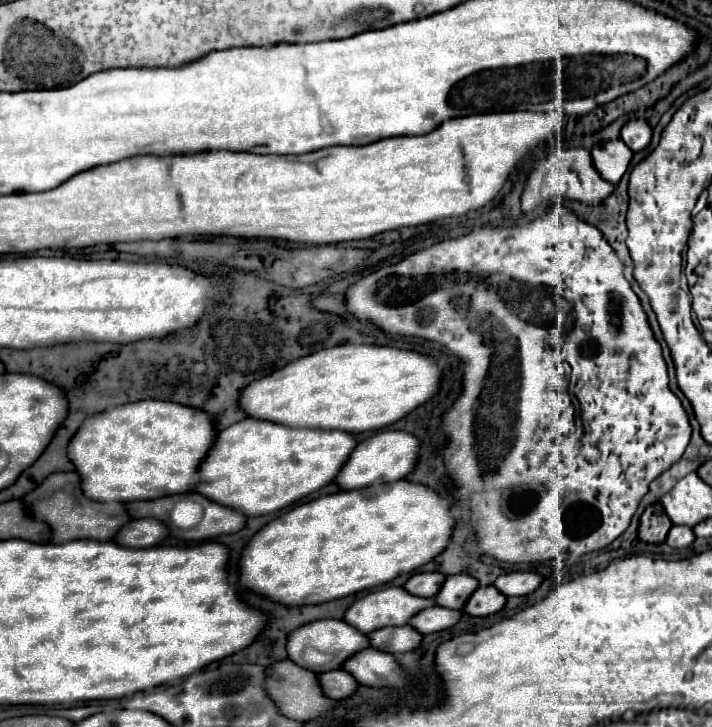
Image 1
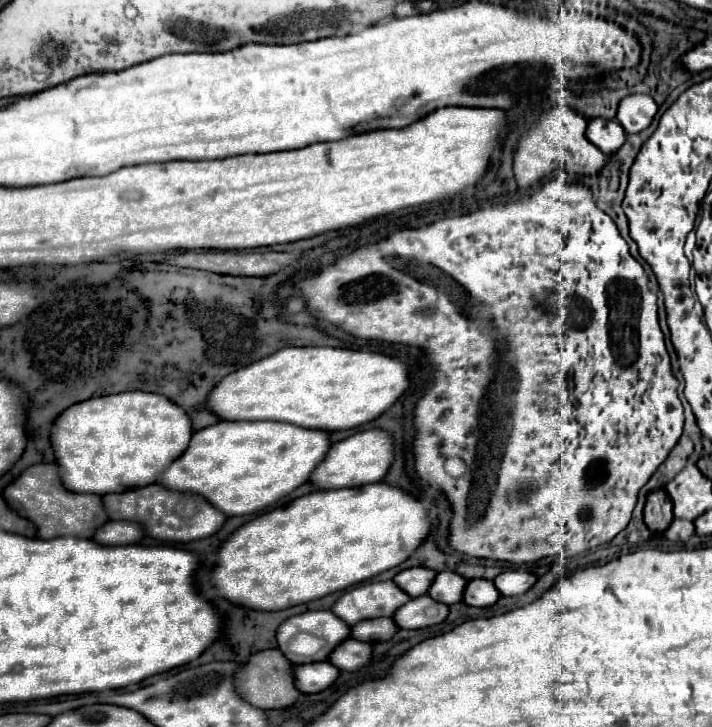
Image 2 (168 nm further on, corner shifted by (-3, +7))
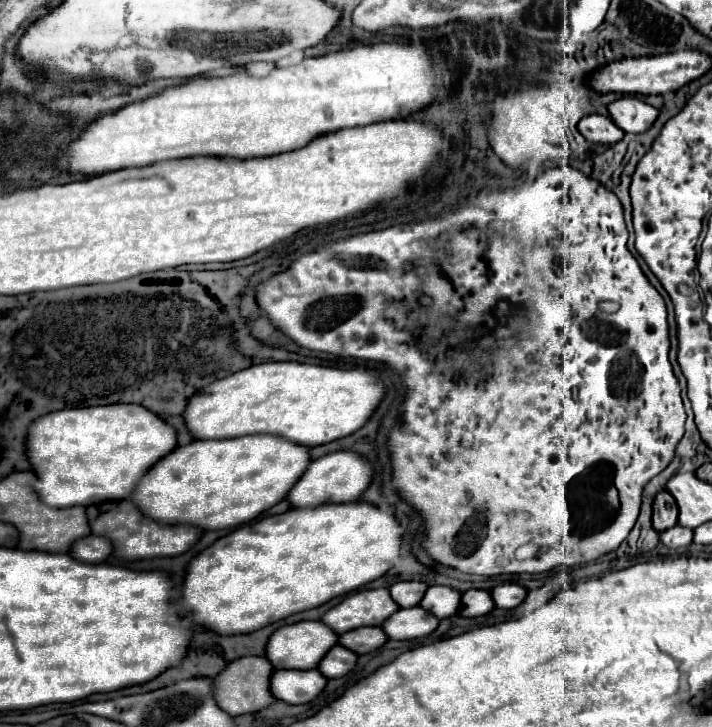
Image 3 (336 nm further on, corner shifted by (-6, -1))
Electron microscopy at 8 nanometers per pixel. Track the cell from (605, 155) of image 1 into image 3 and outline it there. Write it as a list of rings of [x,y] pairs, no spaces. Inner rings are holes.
[[[586,115],[578,121],[578,131],[584,135],[588,143],[614,145],[624,137],[624,131],[618,129],[610,117],[602,115]]]

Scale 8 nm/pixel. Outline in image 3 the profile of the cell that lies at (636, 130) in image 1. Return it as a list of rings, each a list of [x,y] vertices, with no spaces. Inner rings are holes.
[[[630,95],[612,101],[608,105],[608,113],[616,127],[620,127],[624,133],[644,133],[658,117],[656,107]]]

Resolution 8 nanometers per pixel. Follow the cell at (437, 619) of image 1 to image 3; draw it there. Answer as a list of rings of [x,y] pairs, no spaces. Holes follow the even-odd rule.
[[[410,607],[410,609],[400,609],[386,623],[382,623],[382,631],[386,631],[388,639],[396,641],[406,641],[406,639],[416,639],[416,637],[426,637],[438,627],[438,619],[424,611],[422,607]]]

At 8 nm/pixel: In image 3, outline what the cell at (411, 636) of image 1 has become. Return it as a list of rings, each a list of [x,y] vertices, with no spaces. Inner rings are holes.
[[[360,627],[358,631],[348,631],[346,635],[340,635],[338,643],[354,651],[356,655],[364,655],[380,649],[386,643],[386,639],[388,637],[380,627]]]

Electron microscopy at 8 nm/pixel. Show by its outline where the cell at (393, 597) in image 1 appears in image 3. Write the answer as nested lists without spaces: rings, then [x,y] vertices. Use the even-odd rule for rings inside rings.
[[[362,589],[344,597],[336,607],[326,611],[320,621],[336,631],[336,635],[342,635],[358,627],[382,625],[398,609],[388,589]]]

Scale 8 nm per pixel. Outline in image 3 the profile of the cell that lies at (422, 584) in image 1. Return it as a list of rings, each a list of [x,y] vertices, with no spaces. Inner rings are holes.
[[[400,581],[390,587],[390,595],[398,607],[416,607],[422,601],[426,589],[428,585],[422,581]]]

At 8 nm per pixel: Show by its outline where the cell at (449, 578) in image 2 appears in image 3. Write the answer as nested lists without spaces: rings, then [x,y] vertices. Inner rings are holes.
[[[434,585],[434,587],[428,587],[420,607],[430,611],[438,619],[446,619],[446,617],[452,617],[458,611],[458,603],[460,603],[458,591],[454,591],[450,587]]]

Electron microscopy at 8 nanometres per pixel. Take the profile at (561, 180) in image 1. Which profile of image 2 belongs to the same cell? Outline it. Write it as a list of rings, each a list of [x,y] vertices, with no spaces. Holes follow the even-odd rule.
[[[559,103],[551,111],[543,113],[533,123],[533,127],[523,133],[515,151],[513,171],[519,189],[527,191],[529,187],[549,179],[557,169],[563,169],[565,173],[573,173],[577,177],[599,175],[599,171],[603,171],[603,163],[607,161],[607,157],[585,137],[585,129],[587,121],[567,105]]]

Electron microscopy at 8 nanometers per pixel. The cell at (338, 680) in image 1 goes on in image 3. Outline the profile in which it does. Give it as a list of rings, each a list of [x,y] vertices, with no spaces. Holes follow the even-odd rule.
[[[282,669],[270,675],[270,687],[274,699],[290,705],[300,705],[312,701],[326,687],[326,677],[318,669],[312,671]]]

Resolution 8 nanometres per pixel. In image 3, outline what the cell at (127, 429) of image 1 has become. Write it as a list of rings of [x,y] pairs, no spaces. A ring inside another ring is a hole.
[[[140,405],[62,409],[38,417],[26,435],[26,457],[38,475],[38,497],[48,507],[74,507],[124,499],[140,477],[176,447],[174,429]]]

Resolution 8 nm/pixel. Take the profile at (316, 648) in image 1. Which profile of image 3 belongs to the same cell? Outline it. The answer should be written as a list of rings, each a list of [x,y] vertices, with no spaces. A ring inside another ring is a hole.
[[[300,621],[276,629],[266,643],[266,659],[276,669],[316,669],[320,659],[338,643],[338,635],[320,621]]]

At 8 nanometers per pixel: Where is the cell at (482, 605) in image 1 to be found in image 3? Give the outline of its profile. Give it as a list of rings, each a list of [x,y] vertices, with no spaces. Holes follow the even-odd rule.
[[[470,589],[462,593],[462,603],[460,603],[460,615],[462,617],[480,617],[486,615],[494,609],[494,601],[490,599],[488,591],[482,589]]]

